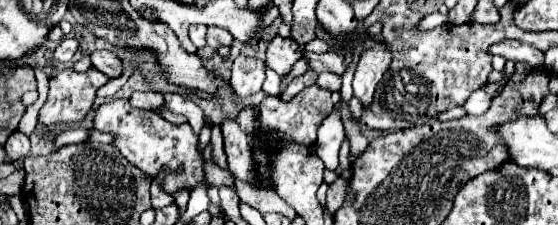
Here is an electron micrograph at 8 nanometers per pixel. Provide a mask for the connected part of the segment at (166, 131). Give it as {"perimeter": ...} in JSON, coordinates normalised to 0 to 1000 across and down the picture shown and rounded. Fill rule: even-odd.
{"perimeter":[[[203,444],[181,462],[170,498],[170,578],[177,587],[203,587],[206,649],[238,738],[256,756],[263,791],[289,800],[289,836],[299,862],[314,862],[321,844],[349,844],[353,827],[367,818],[364,711],[357,684],[357,604],[342,578],[339,551],[314,560],[289,524],[285,507],[238,480],[228,444]],[[292,747],[303,756],[303,782],[289,782]],[[328,756],[328,791],[317,791],[317,764]]]}

